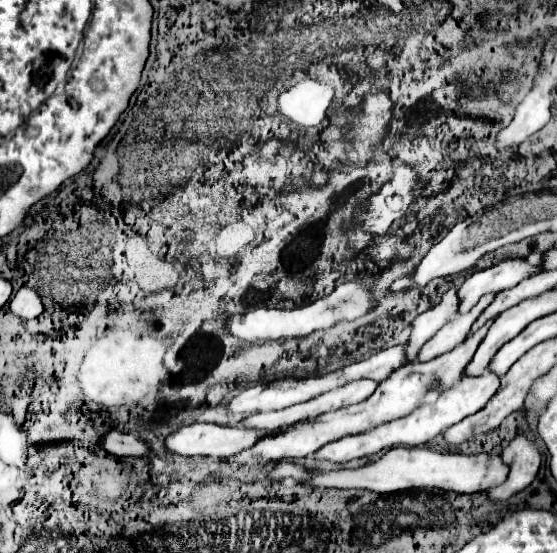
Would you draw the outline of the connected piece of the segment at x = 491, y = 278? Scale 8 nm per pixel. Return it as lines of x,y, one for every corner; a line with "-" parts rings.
541,254
527,258
507,258
491,268
473,272
459,288
459,314
471,310
471,306
475,306
483,294
513,288
517,282
529,278
533,268
537,268
537,260
541,260

